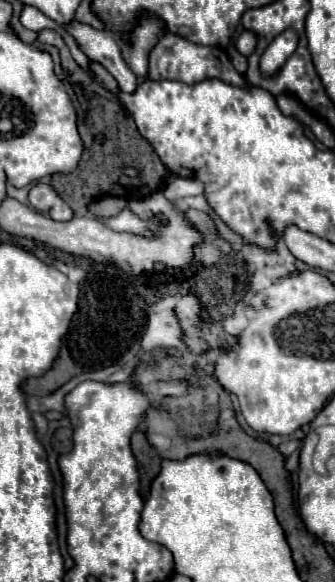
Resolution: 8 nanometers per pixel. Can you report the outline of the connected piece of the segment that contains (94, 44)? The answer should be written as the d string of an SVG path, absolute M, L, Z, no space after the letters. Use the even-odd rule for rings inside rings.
M71 21L65 25L65 31L75 37L79 49L91 59L101 63L119 83L121 91L131 93L137 87L137 77L135 73L127 67L127 63L121 57L121 49L119 49L119 41L109 35L107 31L97 31L85 23L79 21Z

